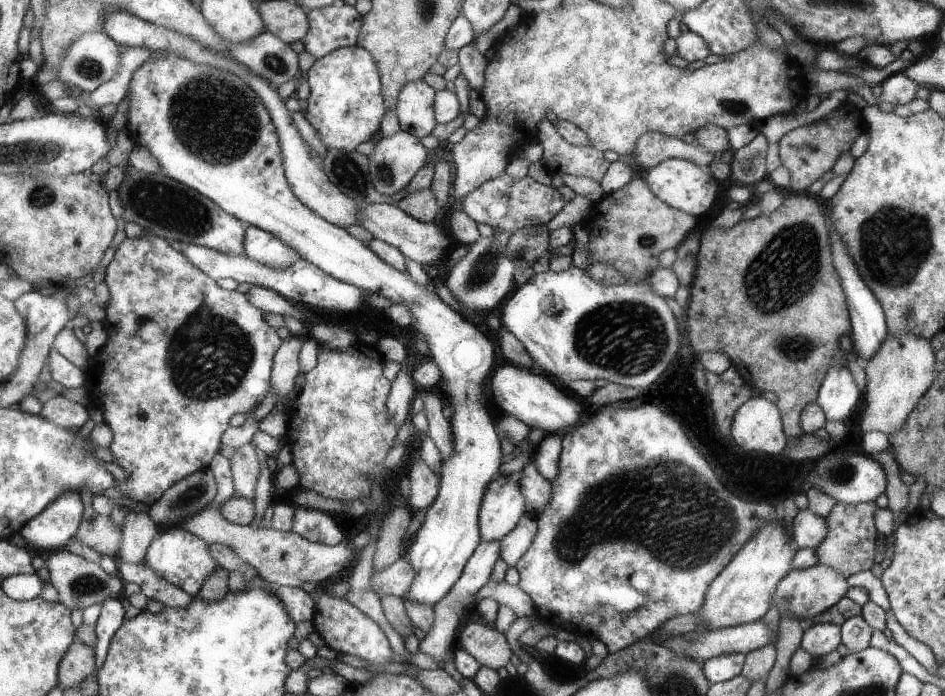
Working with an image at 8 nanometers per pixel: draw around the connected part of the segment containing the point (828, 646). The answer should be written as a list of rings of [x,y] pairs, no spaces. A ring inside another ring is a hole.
[[[817,623],[803,630],[800,647],[812,660],[835,649],[840,643],[840,628],[836,624]]]

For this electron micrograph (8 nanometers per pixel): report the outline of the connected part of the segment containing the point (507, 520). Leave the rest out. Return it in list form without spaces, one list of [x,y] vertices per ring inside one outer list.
[[[519,472],[514,476],[497,475],[486,487],[479,510],[481,541],[499,541],[507,536],[525,512],[523,496],[517,488],[517,477]]]

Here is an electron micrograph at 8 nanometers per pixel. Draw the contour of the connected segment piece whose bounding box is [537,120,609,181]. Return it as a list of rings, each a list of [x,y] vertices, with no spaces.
[[[547,120],[541,121],[538,126],[537,142],[543,148],[541,162],[551,174],[589,177],[600,181],[609,166],[601,151],[591,146],[569,144]]]

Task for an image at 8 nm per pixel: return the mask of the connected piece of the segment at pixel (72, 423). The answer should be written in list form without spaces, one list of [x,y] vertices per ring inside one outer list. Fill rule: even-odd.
[[[61,395],[49,399],[43,407],[42,414],[47,420],[58,425],[79,430],[89,422],[89,406],[82,406]]]

